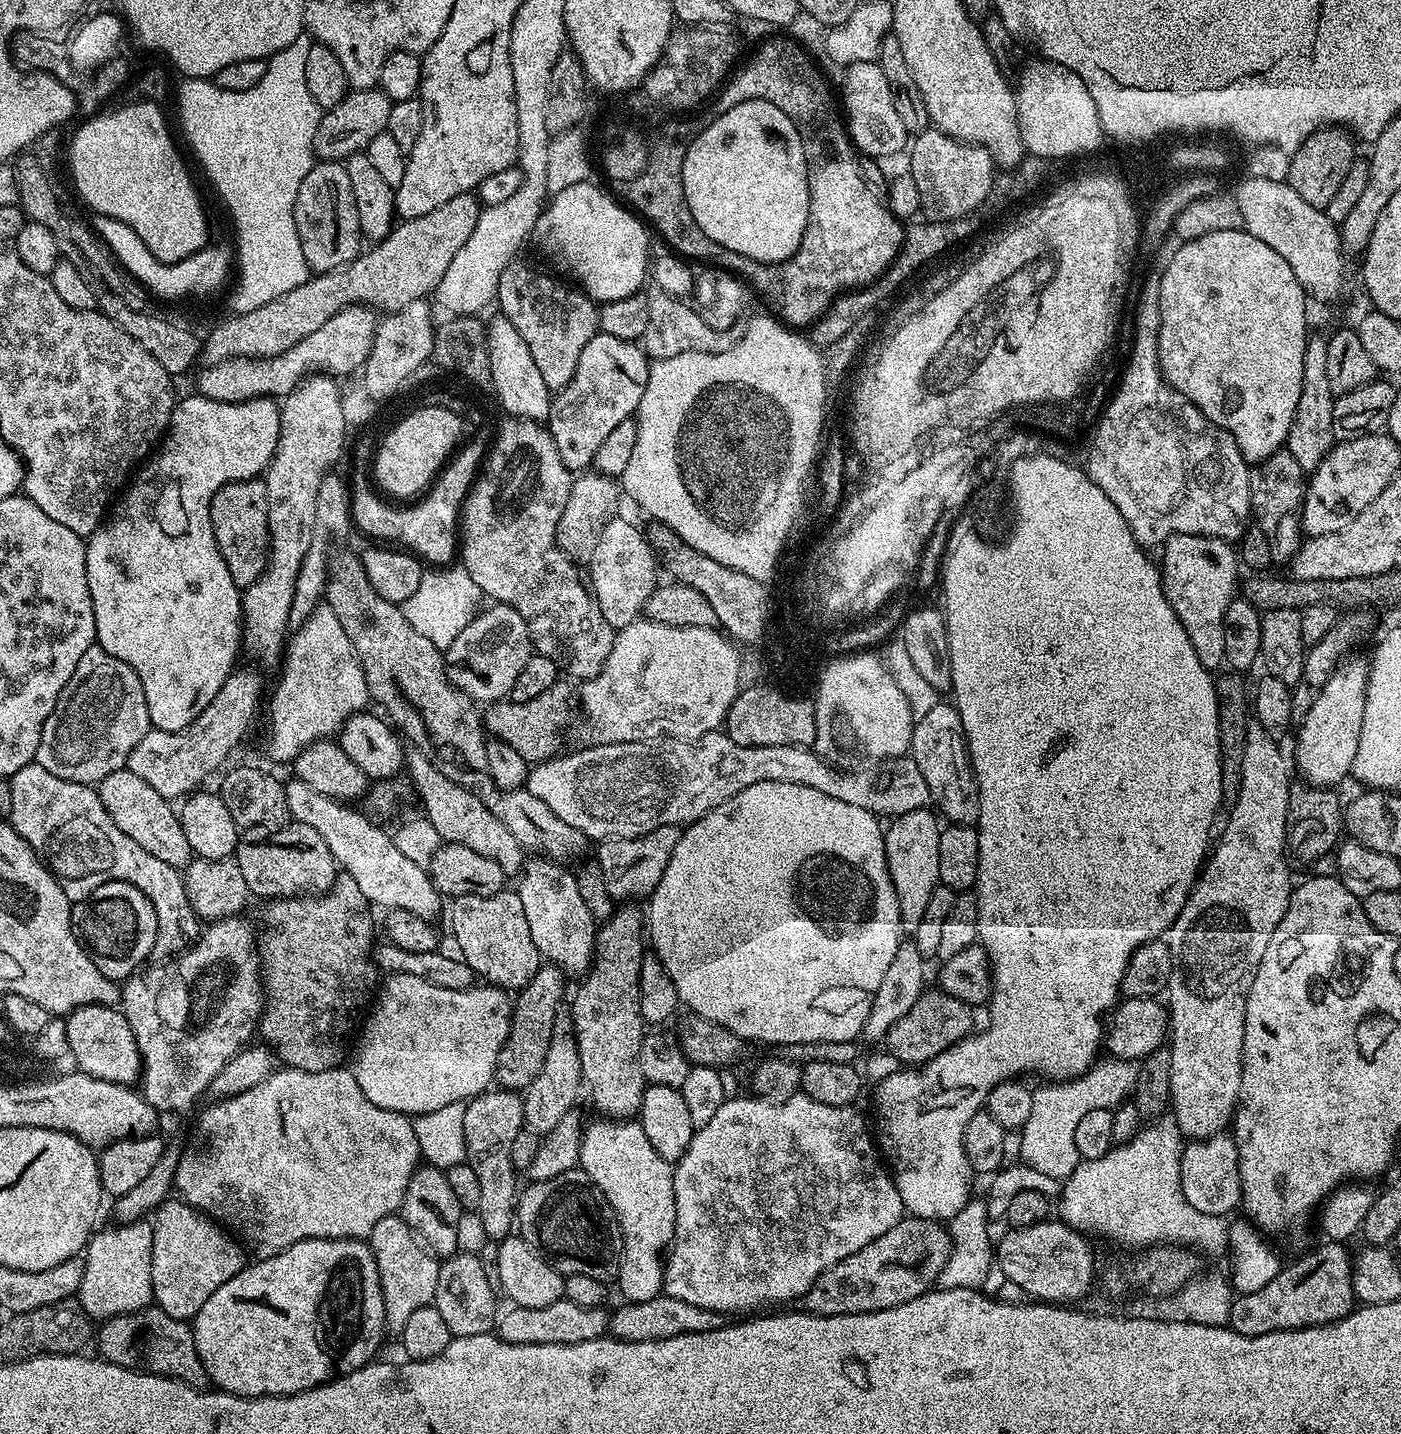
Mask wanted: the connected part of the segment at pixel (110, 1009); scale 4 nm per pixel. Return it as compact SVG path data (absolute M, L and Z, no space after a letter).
M87 1004L76 1008L64 1020L64 1033L70 1042L70 1050L79 1071L115 1084L132 1086L139 1081L142 1065L138 1042L119 1007L111 1004Z

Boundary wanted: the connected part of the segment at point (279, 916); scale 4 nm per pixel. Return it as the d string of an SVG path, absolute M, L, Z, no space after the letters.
M347 874L337 875L319 894L272 898L265 904L268 905L264 908L264 924L268 929L258 936L258 956L262 961L262 983L266 993L259 1035L265 1036L263 1039L289 1068L321 1072L341 1067L345 1063L344 1051L347 1048L349 1051L357 1031L356 1019L360 1011L362 1016L369 1007L378 984L378 969L372 960L373 909L362 890L358 890L358 882Z

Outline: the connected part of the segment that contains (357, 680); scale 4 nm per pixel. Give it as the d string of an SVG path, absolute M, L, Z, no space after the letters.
M327 602L317 604L303 624L291 633L290 645L286 652L286 659L283 661L284 673L281 674L280 681L272 692L272 701L269 704L267 701L266 704L268 756L272 760L292 762L308 744L335 737L355 712L365 711L369 707L370 697L360 659L356 657L350 638L346 638L346 630L342 630L342 622L338 622L337 615Z

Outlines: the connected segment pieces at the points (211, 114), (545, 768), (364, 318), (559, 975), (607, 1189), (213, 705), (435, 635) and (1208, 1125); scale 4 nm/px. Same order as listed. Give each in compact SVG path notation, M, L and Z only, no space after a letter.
M301 34L290 42L290 46L267 57L268 66L266 74L262 74L262 82L250 86L250 90L222 90L208 78L184 78L179 81L180 89L174 92L184 136L196 151L205 174L220 191L236 223L234 260L238 268L240 264L240 285L232 292L233 313L258 310L258 306L282 298L282 294L294 290L294 286L302 286L310 275L306 254L302 254L302 242L298 238L298 226L294 222L294 206L298 186L302 186L302 178L310 174L314 163L312 143L322 115L314 98L310 98L310 90L306 90L306 57L310 55L313 42L311 35Z
M724 730L707 732L707 734L698 737L696 740L661 738L658 740L643 740L642 742L622 742L621 744L594 744L584 746L581 752L572 752L569 756L564 755L558 754L550 760L542 760L539 764L531 765L528 770L526 787L530 794L534 794L534 798L546 802L546 806L550 806L550 810L554 810L554 814L558 814L558 818L562 818L562 822L574 826L574 830L582 830L582 834L592 842L629 840L635 836L646 834L650 830L658 830L658 826L666 826L667 824L677 826L690 825L698 818L702 818L710 810L722 806L722 802L734 798L734 794L746 790L746 786L754 786L754 782L790 782L794 786L810 786L814 790L822 790L822 794L826 794L830 798L838 798L842 802L850 802L850 806L862 806L867 812L874 812L880 818L885 818L884 816L895 818L906 814L910 810L928 808L932 804L930 786L926 786L926 778L922 778L922 770L918 770L918 766L908 756L898 756L895 760L885 760L879 767L868 766L872 768L866 769L865 772L839 772L841 770L839 767L829 764L827 760L822 759L812 748L799 748L798 746L738 746L738 742L731 740L728 737L727 731Z
M367 305L344 307L330 322L302 342L277 356L239 356L202 368L196 376L195 391L218 402L242 402L259 396L283 398L292 393L309 374L327 374L333 378L359 371L368 360L378 323L377 313Z
M544 962L541 963L538 974L530 978L528 985L519 989L512 1005L512 1025L496 1067L495 1083L499 1087L523 1090L532 1085L534 1078L538 1078L542 1062L546 1062L546 1050L550 1050L550 1038L554 1034L556 1018L561 1011L560 1003L564 1000L564 980L566 973L561 968Z
M596 1118L592 1125L583 1129L580 1137L580 1163L586 1175L606 1194L610 1206L620 1223L622 1230L622 1254L620 1255L620 1275L618 1285L625 1301L637 1304L650 1302L650 1298L664 1292L663 1254L672 1243L672 1235L676 1229L676 1203L674 1202L674 1168L669 1160L662 1158L654 1146L650 1146L650 1138L646 1138L646 1130L635 1119L614 1120Z
M233 671L231 677L222 686L222 690L214 694L214 702L210 702L210 706L202 710L199 718L190 726L183 728L181 732L149 730L142 738L142 742L138 742L134 750L130 750L126 767L134 774L138 774L138 778L146 778L146 782L150 782L150 786L154 786L154 790L158 790L158 794L162 794L169 802L175 801L175 796L184 798L197 791L201 787L200 780L206 779L215 768L225 767L224 759L239 746L240 739L247 732L256 710L259 706L261 709L259 682L250 673L240 671Z
M452 564L427 571L422 582L418 584L418 589L414 590L414 594L401 605L401 608L410 626L444 652L475 616L476 606L481 598L480 587L470 577L469 572L463 565Z
M1249 723L1248 729L1246 730L1246 750L1242 750L1242 770L1240 771L1240 793L1238 798L1231 805L1232 813L1228 816L1228 821L1224 824L1224 833L1219 836L1215 841L1214 847L1211 849L1210 855L1207 857L1206 863L1196 881L1196 885L1193 886L1192 892L1188 895L1188 901L1186 906L1182 906L1182 914L1178 914L1178 918L1172 924L1171 928L1166 933L1166 943L1168 949L1172 952L1172 973L1170 974L1170 982L1166 989L1166 1007L1170 1017L1170 1047L1172 1053L1170 1054L1170 1090L1172 1091L1172 1102L1170 1105L1171 1113L1175 1116L1178 1126L1180 1127L1180 1133L1187 1138L1189 1141L1193 1140L1208 1140L1212 1136L1219 1136L1225 1131L1224 1128L1233 1123L1236 1114L1236 1105L1240 1102L1240 1087L1242 1086L1242 1046L1244 1045L1244 1027L1246 1026L1246 998L1250 994L1250 982L1254 982L1254 974L1258 974L1258 962L1262 962L1262 954L1266 954L1266 942L1270 942L1270 937L1274 935L1274 930L1278 930L1278 922L1282 922L1282 914L1286 914L1286 906L1288 900L1292 896L1292 890L1294 887L1294 880L1288 877L1288 868L1290 869L1289 861L1286 859L1286 853L1284 851L1284 839L1286 838L1286 826L1288 825L1288 793L1290 791L1290 779L1288 780L1288 768L1290 772L1290 764L1284 761L1284 756L1280 753L1277 737L1266 734L1266 730L1262 730L1262 726L1258 723Z

